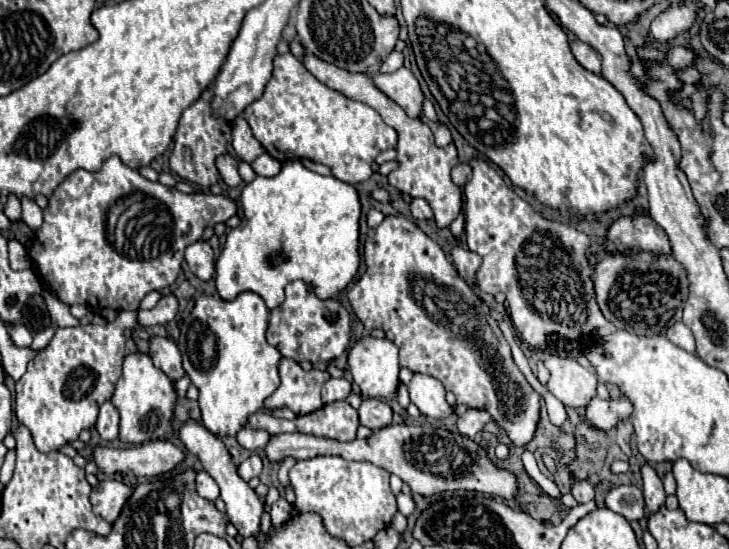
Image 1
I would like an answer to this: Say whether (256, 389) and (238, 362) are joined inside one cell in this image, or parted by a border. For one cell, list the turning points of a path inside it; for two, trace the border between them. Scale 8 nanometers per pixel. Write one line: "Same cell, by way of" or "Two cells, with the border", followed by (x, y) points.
Same cell, by way of (254, 390)

